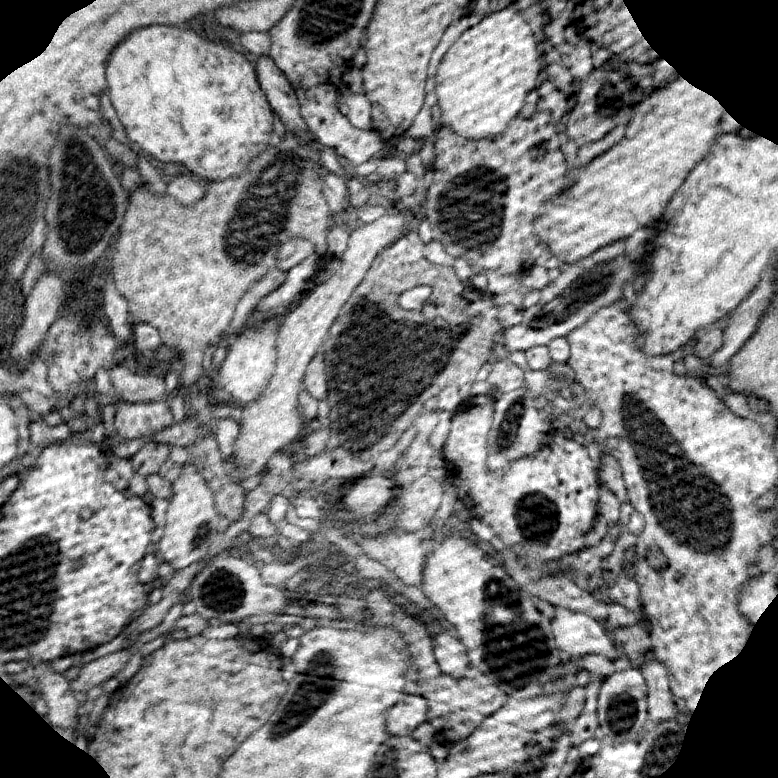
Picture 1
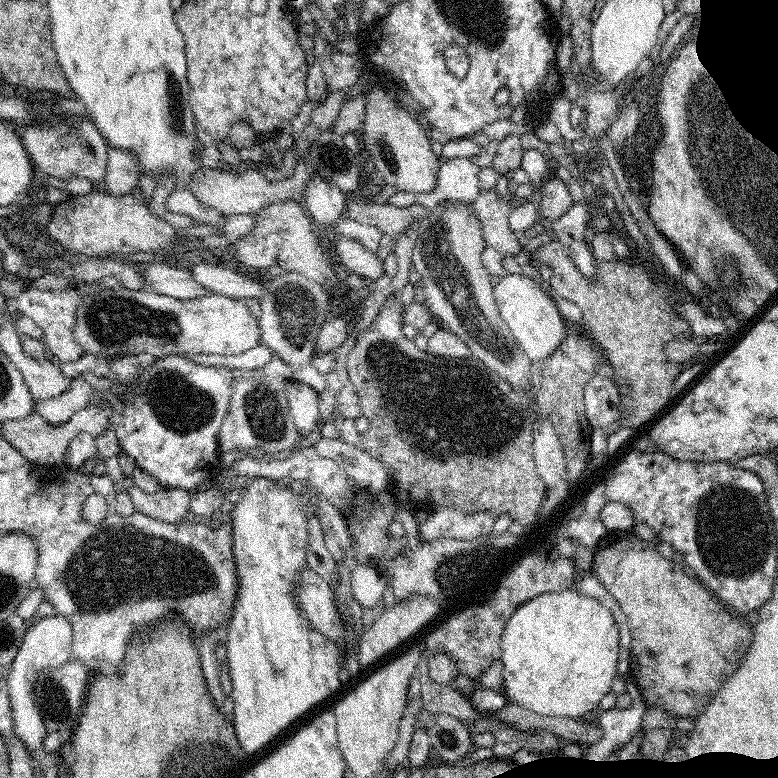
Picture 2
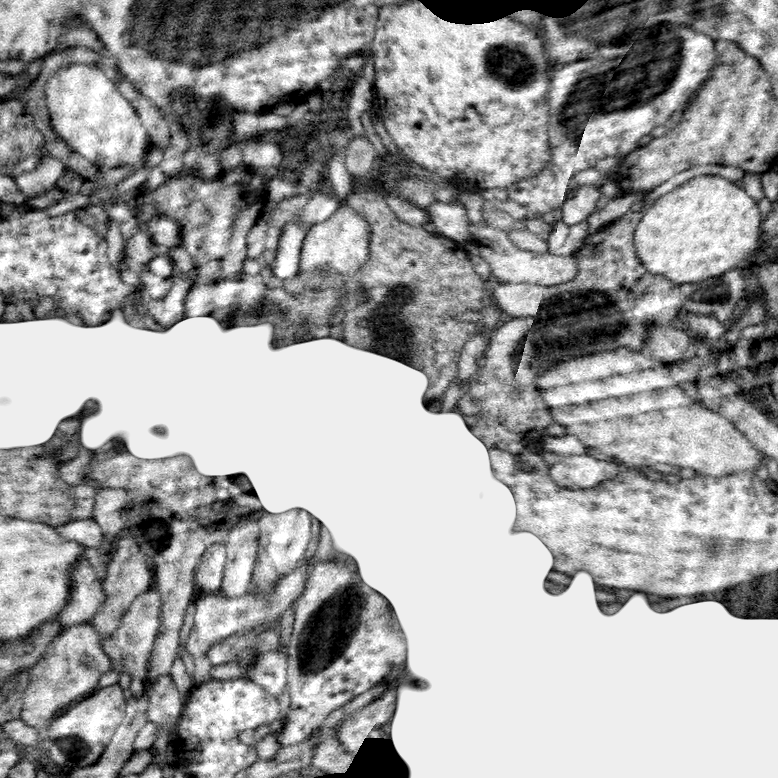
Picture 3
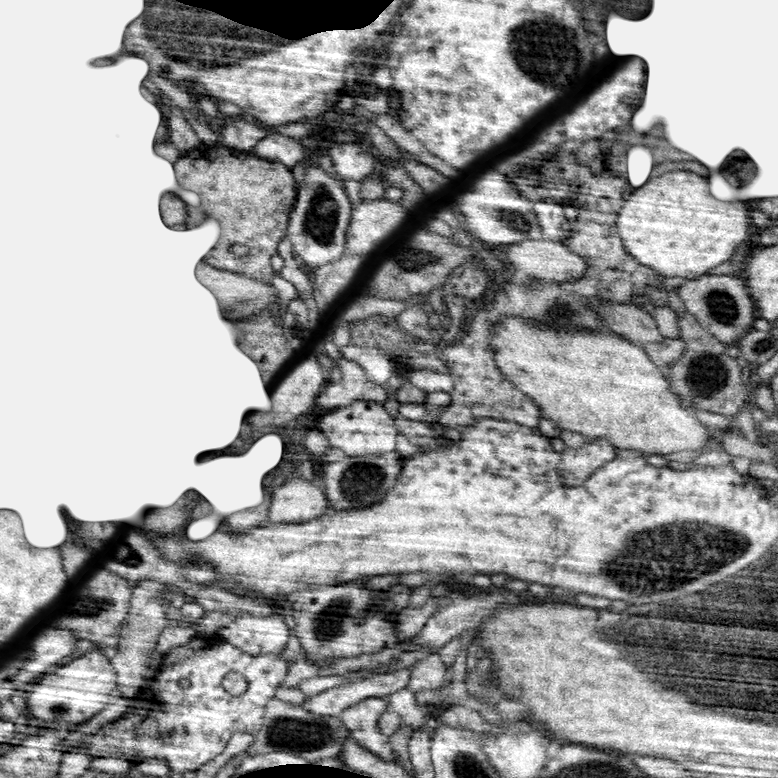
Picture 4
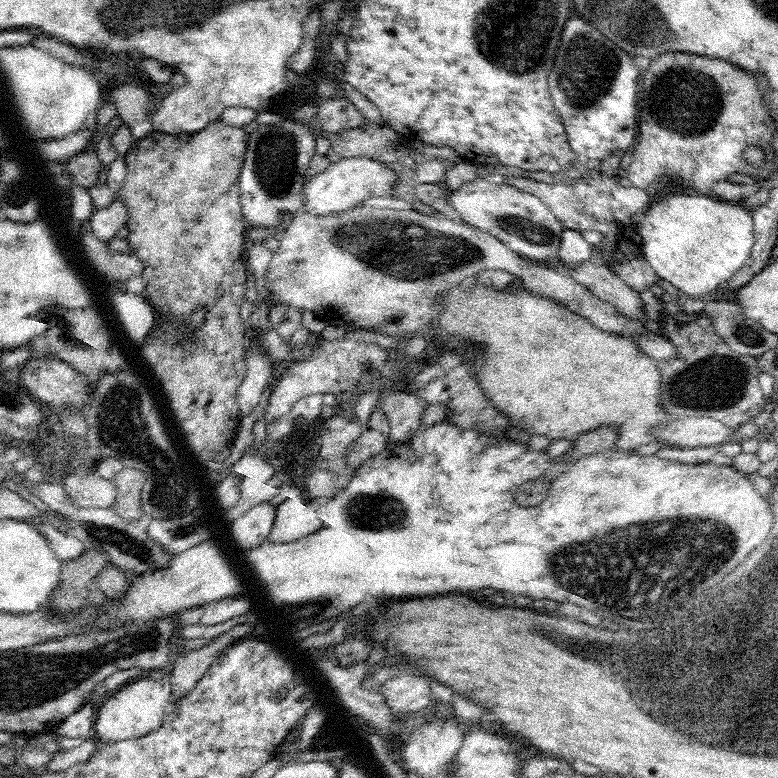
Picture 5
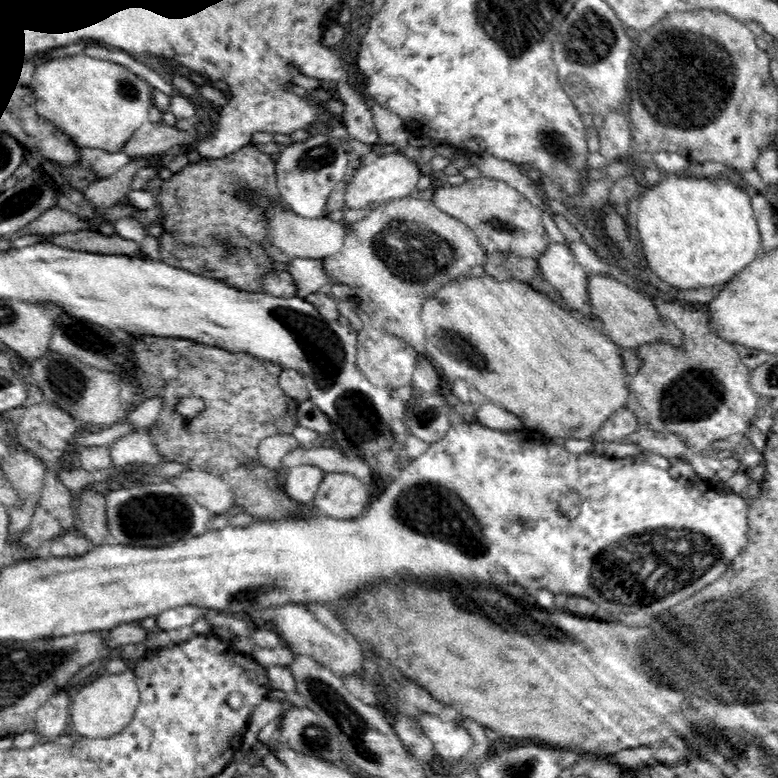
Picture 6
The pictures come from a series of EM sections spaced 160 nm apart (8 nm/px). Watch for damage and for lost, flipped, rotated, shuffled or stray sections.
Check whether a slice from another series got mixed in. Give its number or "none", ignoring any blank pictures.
none

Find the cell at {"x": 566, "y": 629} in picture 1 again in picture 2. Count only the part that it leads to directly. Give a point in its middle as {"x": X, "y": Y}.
{"x": 57, "y": 411}

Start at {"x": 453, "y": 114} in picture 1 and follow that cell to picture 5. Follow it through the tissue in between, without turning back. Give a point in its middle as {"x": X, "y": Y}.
{"x": 690, "y": 245}

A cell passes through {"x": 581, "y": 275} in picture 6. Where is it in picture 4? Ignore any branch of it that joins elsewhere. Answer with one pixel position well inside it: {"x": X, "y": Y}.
{"x": 556, "y": 226}

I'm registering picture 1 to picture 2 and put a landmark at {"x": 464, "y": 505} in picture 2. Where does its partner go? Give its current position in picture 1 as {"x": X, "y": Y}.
{"x": 427, "y": 295}

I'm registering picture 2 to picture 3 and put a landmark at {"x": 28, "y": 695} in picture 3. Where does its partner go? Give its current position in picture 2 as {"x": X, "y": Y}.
{"x": 23, "y": 95}

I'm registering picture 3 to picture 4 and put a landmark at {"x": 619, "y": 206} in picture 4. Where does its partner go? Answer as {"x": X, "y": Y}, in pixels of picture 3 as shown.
{"x": 641, "y": 210}

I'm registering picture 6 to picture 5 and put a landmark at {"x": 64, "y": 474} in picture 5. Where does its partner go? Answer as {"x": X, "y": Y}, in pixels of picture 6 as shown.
{"x": 26, "y": 440}

